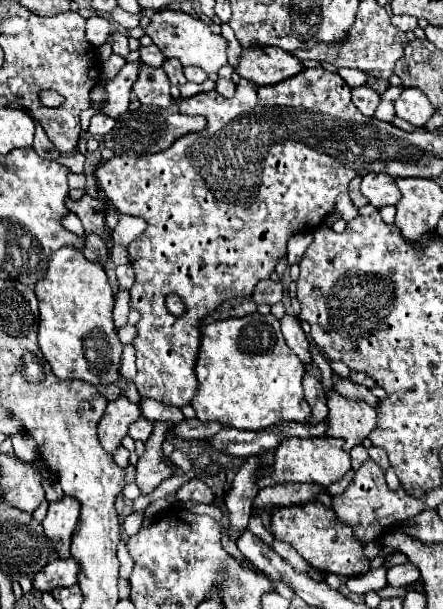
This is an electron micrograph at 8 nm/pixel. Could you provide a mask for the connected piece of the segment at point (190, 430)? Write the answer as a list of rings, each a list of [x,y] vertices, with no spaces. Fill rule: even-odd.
[[[190,419],[174,425],[172,433],[174,437],[180,437],[180,439],[206,439],[216,435],[220,429],[222,429],[220,423],[202,423],[200,419]]]

